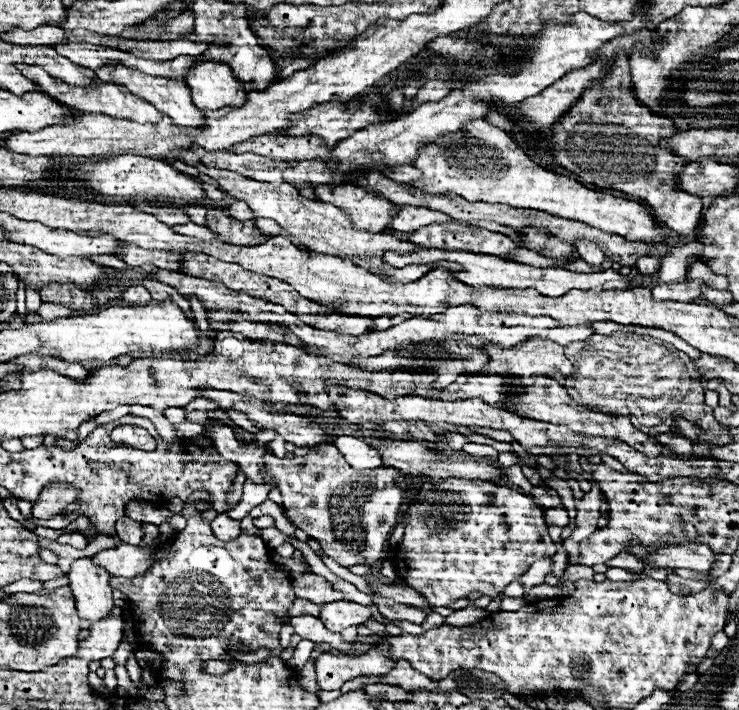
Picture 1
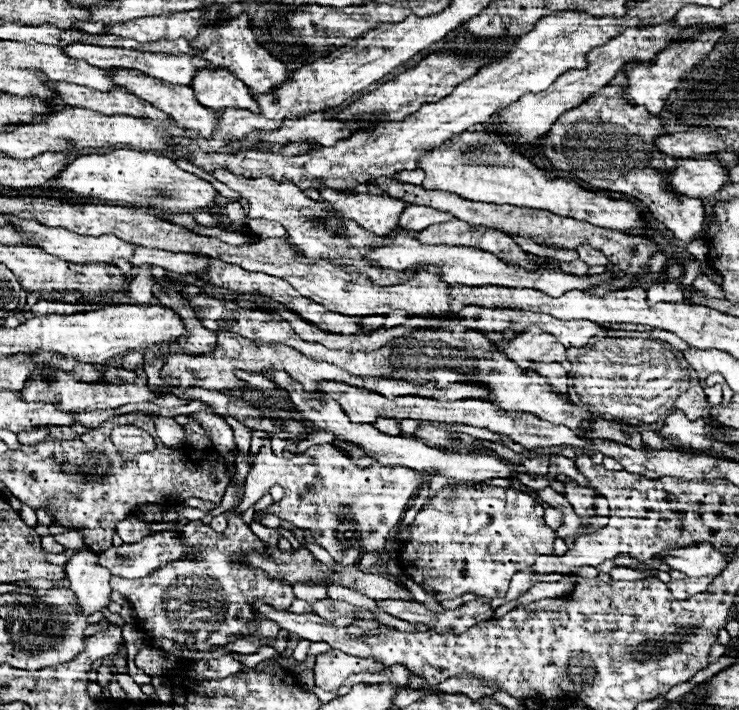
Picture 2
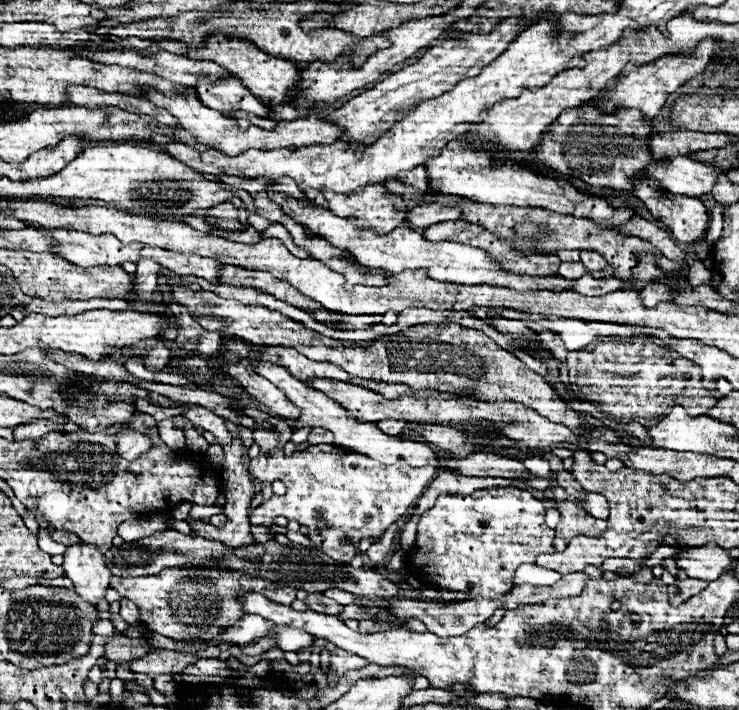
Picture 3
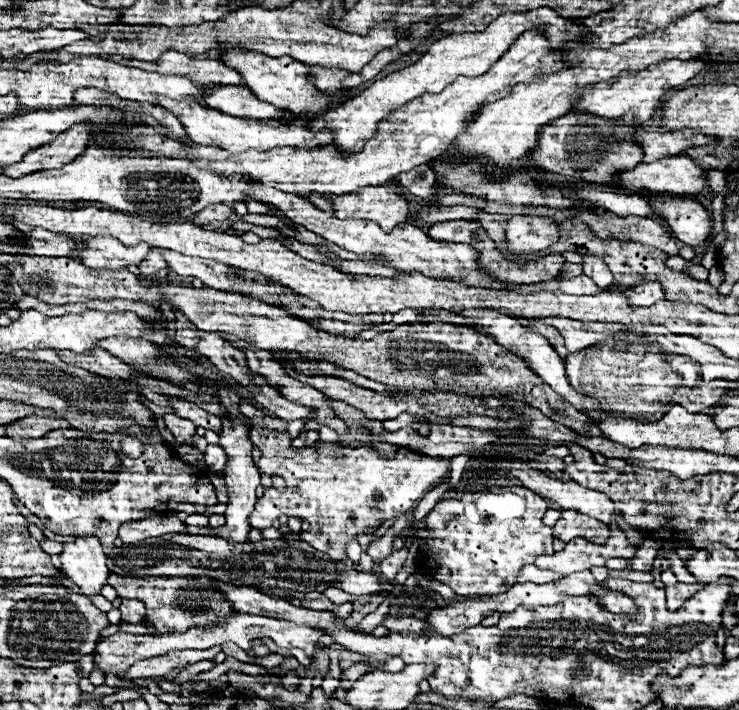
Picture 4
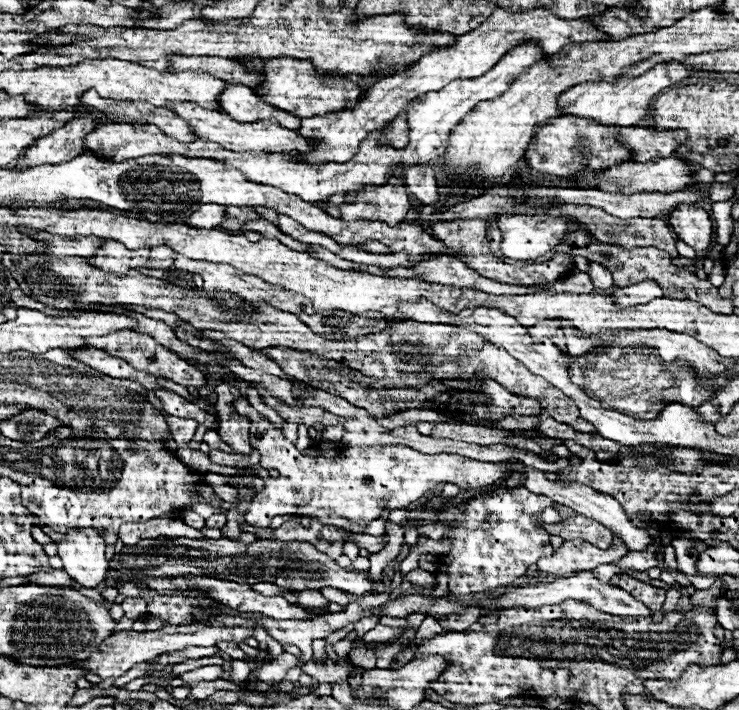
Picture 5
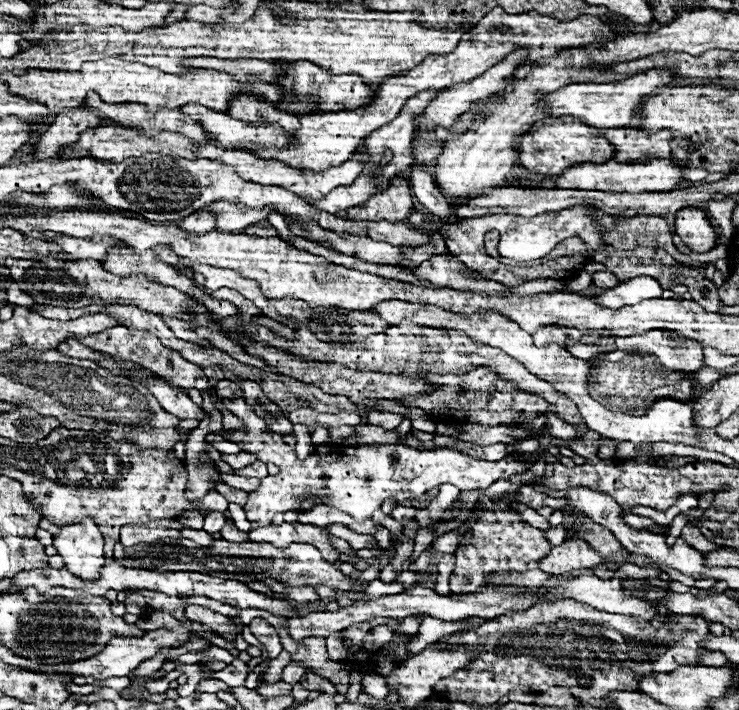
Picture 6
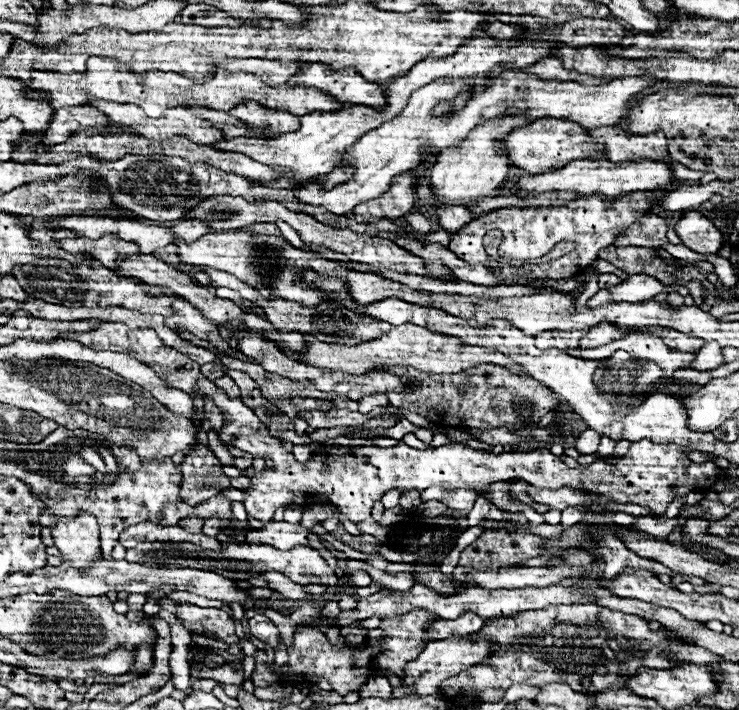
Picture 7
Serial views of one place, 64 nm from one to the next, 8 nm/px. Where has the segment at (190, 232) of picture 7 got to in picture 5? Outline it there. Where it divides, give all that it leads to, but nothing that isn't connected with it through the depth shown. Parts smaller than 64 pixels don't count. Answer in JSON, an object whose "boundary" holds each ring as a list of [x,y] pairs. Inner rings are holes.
{"boundary":[[[208,204],[204,208],[200,208],[200,212],[194,212],[190,218],[188,218],[188,226],[194,226],[194,228],[216,228],[222,220],[224,220],[224,212],[226,208],[224,206],[216,206],[216,204]]]}

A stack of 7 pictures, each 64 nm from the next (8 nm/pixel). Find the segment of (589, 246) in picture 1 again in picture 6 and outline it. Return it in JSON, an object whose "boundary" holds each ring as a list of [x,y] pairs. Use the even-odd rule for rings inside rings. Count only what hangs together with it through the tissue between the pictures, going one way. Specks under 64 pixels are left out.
{"boundary":[[[598,270],[598,272],[592,274],[592,278],[594,278],[594,286],[604,288],[604,290],[618,286],[618,280],[616,280],[616,278],[612,276],[612,272],[608,272],[608,270]]]}

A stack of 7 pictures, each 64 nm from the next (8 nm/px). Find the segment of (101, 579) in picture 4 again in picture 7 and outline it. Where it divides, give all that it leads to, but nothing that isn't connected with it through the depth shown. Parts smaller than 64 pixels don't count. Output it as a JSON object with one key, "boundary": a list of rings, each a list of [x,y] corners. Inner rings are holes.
{"boundary":[[[80,514],[72,520],[58,522],[56,528],[52,528],[52,538],[64,560],[78,570],[92,568],[92,564],[102,558],[100,532],[92,514]]]}

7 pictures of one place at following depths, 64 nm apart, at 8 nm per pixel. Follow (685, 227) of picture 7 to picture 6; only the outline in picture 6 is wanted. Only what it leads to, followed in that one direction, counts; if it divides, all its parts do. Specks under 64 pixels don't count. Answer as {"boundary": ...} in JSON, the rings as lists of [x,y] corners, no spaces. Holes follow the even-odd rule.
{"boundary":[[[682,208],[674,220],[676,234],[692,252],[708,252],[716,246],[716,232],[700,208]]]}

